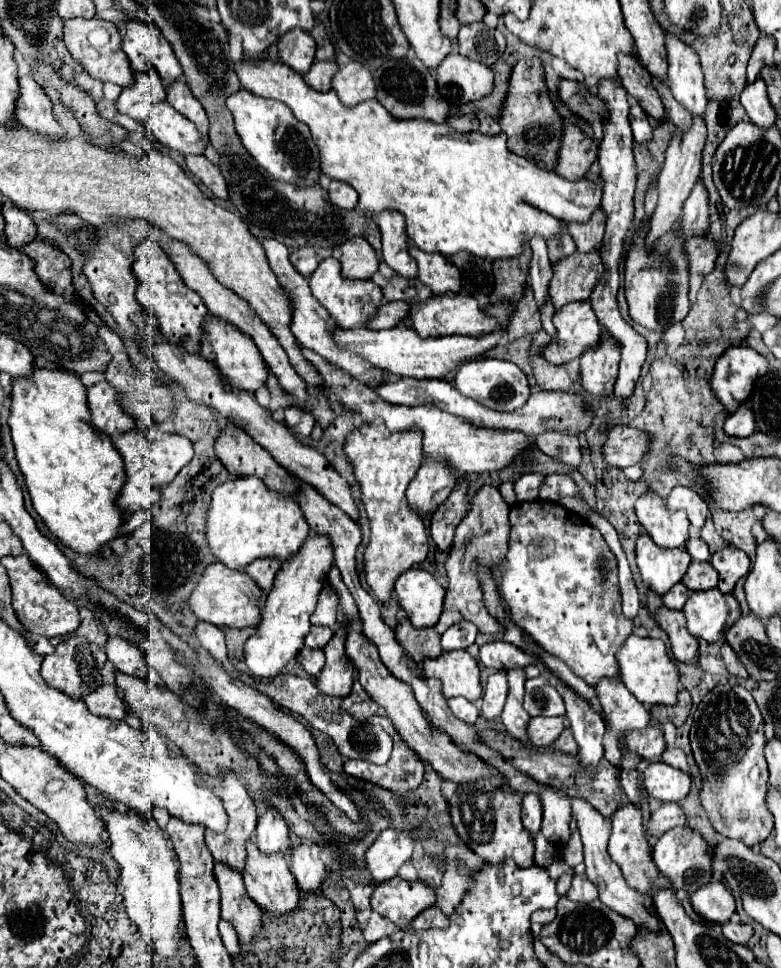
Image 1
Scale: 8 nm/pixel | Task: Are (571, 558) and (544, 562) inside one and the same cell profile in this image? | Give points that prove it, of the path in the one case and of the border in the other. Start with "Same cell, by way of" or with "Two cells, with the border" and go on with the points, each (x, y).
Same cell, by way of (557, 561)

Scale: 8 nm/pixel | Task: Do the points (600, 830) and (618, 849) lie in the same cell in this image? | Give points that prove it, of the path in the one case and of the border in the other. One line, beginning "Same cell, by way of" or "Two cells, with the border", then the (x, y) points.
Two cells, with the border (610, 820), (611, 836), (609, 837), (607, 847), (608, 854), (620, 867), (626, 882), (634, 890), (640, 892), (642, 896), (647, 896), (652, 900)

